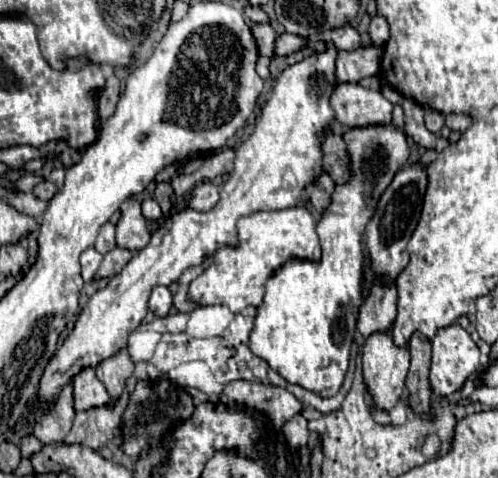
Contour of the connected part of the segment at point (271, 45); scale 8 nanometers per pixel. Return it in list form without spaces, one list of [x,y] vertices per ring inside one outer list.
[[[253,25],[253,33],[257,39],[259,53],[263,57],[271,59],[275,53],[275,39],[277,39],[277,33],[273,31],[273,27],[271,25]]]

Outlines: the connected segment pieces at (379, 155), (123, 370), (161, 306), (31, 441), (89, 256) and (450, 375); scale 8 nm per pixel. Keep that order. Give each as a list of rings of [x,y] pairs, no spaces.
[[[393,125],[355,127],[345,133],[345,141],[351,153],[351,181],[335,187],[331,209],[327,209],[317,223],[323,257],[319,263],[293,259],[275,271],[265,285],[265,299],[257,309],[249,339],[249,349],[267,361],[287,383],[301,385],[319,397],[333,397],[343,385],[351,335],[355,333],[359,307],[363,303],[361,237],[373,215],[373,203],[379,201],[395,173],[409,159],[407,139]]]
[[[121,349],[115,357],[109,357],[107,361],[101,361],[97,371],[97,379],[105,385],[107,393],[113,399],[119,399],[125,391],[127,379],[133,375],[133,361],[127,355],[127,349]]]
[[[155,287],[149,299],[149,309],[157,315],[157,317],[167,317],[169,311],[173,307],[173,297],[171,291],[167,287]]]
[[[27,435],[27,437],[21,441],[21,455],[27,457],[27,459],[29,459],[33,453],[39,453],[41,449],[43,449],[43,443],[37,441],[35,435]]]
[[[93,247],[87,249],[87,251],[81,255],[81,277],[83,277],[85,283],[89,283],[89,281],[95,279],[97,269],[99,269],[99,265],[101,265],[101,259],[103,259],[103,255],[97,253]]]
[[[449,325],[439,329],[431,341],[433,345],[433,361],[431,361],[431,389],[437,397],[451,397],[455,391],[463,387],[467,377],[479,369],[479,347],[471,339],[471,335],[461,325]]]

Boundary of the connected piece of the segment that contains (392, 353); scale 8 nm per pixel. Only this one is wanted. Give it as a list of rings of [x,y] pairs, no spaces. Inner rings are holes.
[[[375,333],[367,337],[363,345],[363,379],[369,395],[369,405],[381,411],[391,411],[405,391],[405,377],[409,371],[409,349],[401,349],[393,343],[391,333]]]

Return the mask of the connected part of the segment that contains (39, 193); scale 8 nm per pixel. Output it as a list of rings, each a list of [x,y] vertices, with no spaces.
[[[43,181],[43,183],[35,185],[33,193],[35,193],[35,197],[39,197],[39,199],[45,199],[45,201],[51,201],[51,199],[53,199],[53,195],[57,193],[57,187],[55,187],[55,185],[51,183],[51,181]]]

